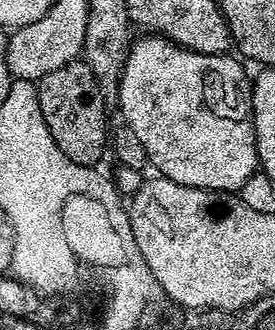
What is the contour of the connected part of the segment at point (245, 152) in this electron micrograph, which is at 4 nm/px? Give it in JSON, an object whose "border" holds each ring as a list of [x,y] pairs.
{"border":[[[143,34],[143,37],[138,40],[139,37],[130,45],[123,73],[120,75],[117,110],[123,115],[122,123],[129,130],[133,130],[133,134],[137,134],[141,146],[145,146],[145,154],[150,167],[152,169],[155,167],[154,171],[158,175],[164,176],[166,180],[181,182],[181,186],[204,188],[216,194],[238,193],[239,188],[245,186],[248,178],[259,168],[259,155],[255,145],[255,122],[251,114],[251,85],[253,80],[250,75],[247,77],[247,72],[243,69],[245,67],[244,61],[231,54],[218,56],[217,54],[194,52],[188,48],[181,47],[180,44],[175,43],[173,40],[168,40],[162,34]]]}

